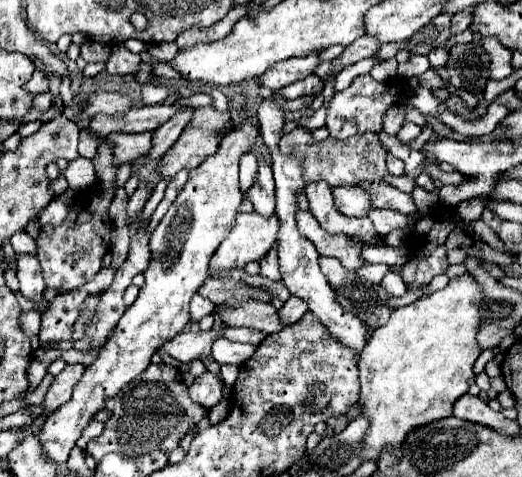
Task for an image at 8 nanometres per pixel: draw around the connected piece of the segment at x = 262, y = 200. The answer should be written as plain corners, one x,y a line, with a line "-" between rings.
268,160
258,164
258,182
248,188
248,200
254,204
254,212
260,216
270,218
274,214
274,178

